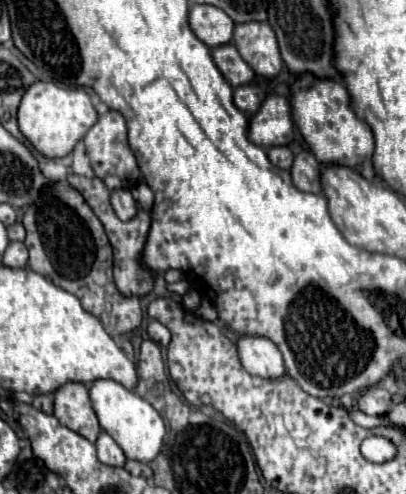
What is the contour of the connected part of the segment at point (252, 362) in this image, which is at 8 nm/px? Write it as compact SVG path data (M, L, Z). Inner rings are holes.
M240 335L236 341L236 349L238 349L238 357L242 361L242 367L252 375L276 379L278 375L286 373L282 353L266 337Z

